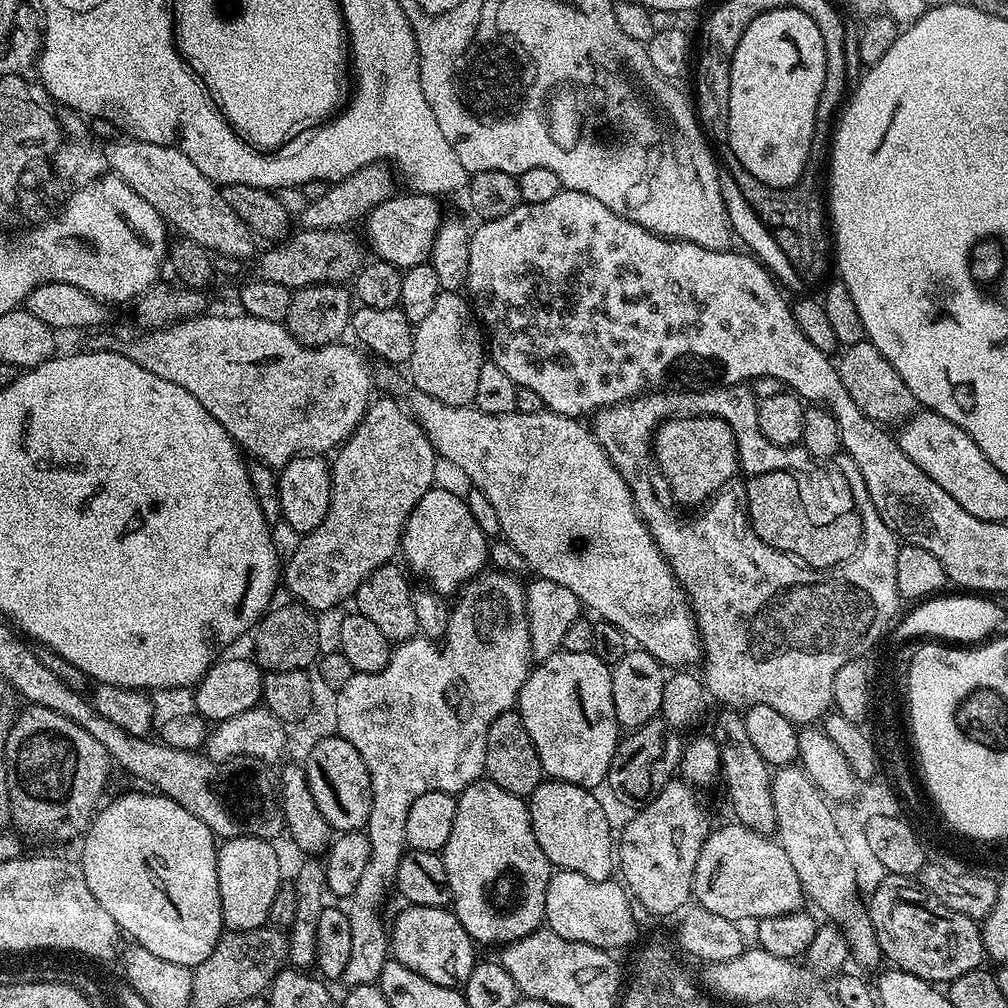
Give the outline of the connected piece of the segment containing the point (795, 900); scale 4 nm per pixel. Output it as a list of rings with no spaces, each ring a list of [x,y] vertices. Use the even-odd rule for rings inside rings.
[[[731,823],[718,830],[713,829],[699,852],[692,879],[693,897],[697,905],[735,923],[748,918],[755,922],[766,917],[780,917],[782,914],[801,911],[806,902],[804,888],[779,841],[752,831],[742,823]]]

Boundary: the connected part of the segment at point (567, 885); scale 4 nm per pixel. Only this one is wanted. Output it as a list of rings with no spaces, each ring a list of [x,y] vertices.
[[[553,871],[546,890],[547,927],[567,940],[586,942],[595,948],[617,950],[624,948],[636,936],[636,916],[632,913],[633,901],[623,883],[615,879],[591,880],[582,874]]]

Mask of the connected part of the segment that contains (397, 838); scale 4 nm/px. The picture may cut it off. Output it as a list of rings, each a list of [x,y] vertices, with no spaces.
[[[485,570],[480,575],[473,576],[460,589],[454,603],[456,605],[451,605],[448,614],[448,625],[444,631],[441,644],[428,639],[423,634],[417,634],[410,640],[397,643],[392,648],[392,656],[388,659],[388,664],[382,670],[355,673],[335,693],[337,694],[336,724],[340,727],[337,728],[339,735],[343,736],[346,742],[350,742],[350,746],[354,746],[354,750],[358,750],[358,754],[362,754],[362,762],[366,762],[368,773],[370,774],[370,782],[372,783],[372,805],[370,806],[370,814],[368,815],[368,823],[366,825],[372,861],[368,863],[366,870],[362,870],[362,878],[358,878],[355,890],[352,891],[351,896],[347,897],[346,900],[346,911],[350,918],[350,962],[346,962],[346,970],[344,971],[342,980],[343,983],[346,982],[345,985],[348,988],[377,983],[382,974],[382,966],[390,958],[390,932],[386,927],[386,922],[384,926],[384,920],[380,917],[380,907],[384,904],[384,895],[387,894],[388,887],[389,890],[393,887],[396,871],[398,870],[398,862],[402,862],[406,851],[404,842],[406,838],[406,814],[410,814],[410,806],[414,806],[414,802],[418,798],[422,798],[422,794],[426,794],[427,792],[459,794],[463,792],[467,784],[473,784],[475,780],[481,779],[485,775],[486,734],[490,730],[490,722],[494,722],[494,718],[498,718],[498,714],[509,711],[517,703],[522,686],[528,681],[530,665],[534,660],[530,626],[528,625],[528,598],[525,585],[523,583],[520,585],[518,577],[511,576],[508,572],[491,572],[491,570]]]

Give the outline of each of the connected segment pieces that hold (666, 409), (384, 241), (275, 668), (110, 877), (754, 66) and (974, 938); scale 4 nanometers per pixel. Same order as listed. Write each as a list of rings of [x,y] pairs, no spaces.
[[[732,384],[729,388],[705,388],[702,392],[691,390],[668,390],[656,400],[656,408],[660,411],[659,419],[666,421],[679,415],[682,416],[717,416],[722,418],[730,426],[730,430],[736,435],[736,449],[738,454],[744,452],[744,458],[740,461],[740,468],[748,464],[752,468],[749,477],[766,474],[764,468],[772,471],[786,471],[800,474],[800,464],[804,464],[804,453],[807,452],[803,446],[783,448],[774,446],[766,434],[762,434],[762,426],[758,426],[758,414],[756,405],[758,403],[751,387],[744,384]]]
[[[393,194],[372,209],[366,216],[368,240],[377,257],[390,262],[398,269],[418,266],[431,257],[434,238],[440,229],[441,201],[435,196],[419,194]]]
[[[299,602],[277,603],[269,607],[255,625],[252,636],[251,659],[264,672],[281,672],[282,670],[308,670],[317,663],[321,655],[320,624],[317,613],[305,608]]]
[[[143,791],[128,792],[108,805],[105,803],[93,815],[92,823],[82,836],[84,853],[78,856],[78,863],[86,874],[90,894],[102,902],[102,910],[114,918],[123,935],[125,932],[132,936],[128,938],[150,950],[150,954],[166,958],[166,962],[193,969],[208,957],[224,928],[216,869],[218,840],[206,822],[194,818],[194,814],[178,806],[178,802],[168,796]]]
[[[779,8],[754,18],[754,22],[746,26],[738,42],[738,50],[734,50],[730,66],[726,141],[726,147],[736,155],[741,169],[749,171],[767,186],[776,188],[793,188],[803,179],[810,164],[815,110],[818,109],[818,98],[822,94],[825,78],[826,42],[822,40],[822,30],[818,30],[818,22],[814,22],[810,14],[802,14],[802,10],[793,8]]]
[[[889,875],[867,897],[866,907],[883,959],[901,972],[944,986],[985,963],[981,925],[966,914],[958,914],[958,910],[950,910],[950,906],[925,892],[916,882]]]

